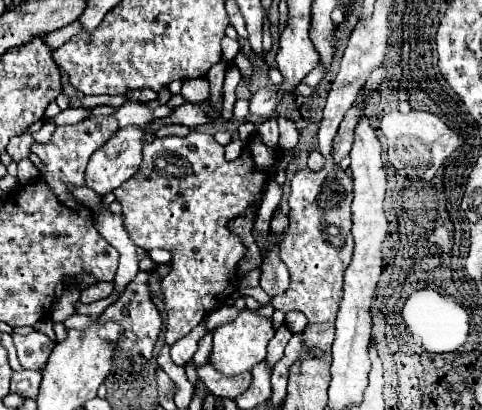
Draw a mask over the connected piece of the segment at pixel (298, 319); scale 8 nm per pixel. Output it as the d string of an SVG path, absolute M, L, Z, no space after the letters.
M301 312L287 314L287 316L285 316L285 326L287 326L291 332L303 332L305 326L307 326L307 318L305 318L305 314L301 314Z

